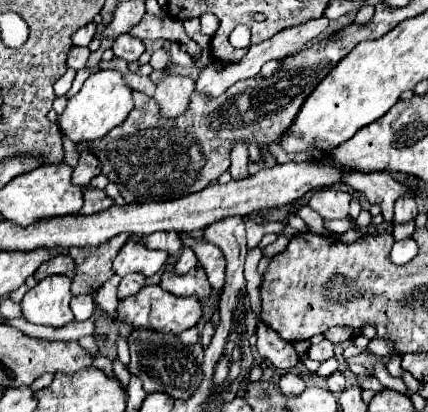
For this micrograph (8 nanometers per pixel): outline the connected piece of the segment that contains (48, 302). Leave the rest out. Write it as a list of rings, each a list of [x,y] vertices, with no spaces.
[[[64,275],[46,277],[22,299],[22,317],[30,323],[64,327],[74,321],[70,311],[70,279]]]

